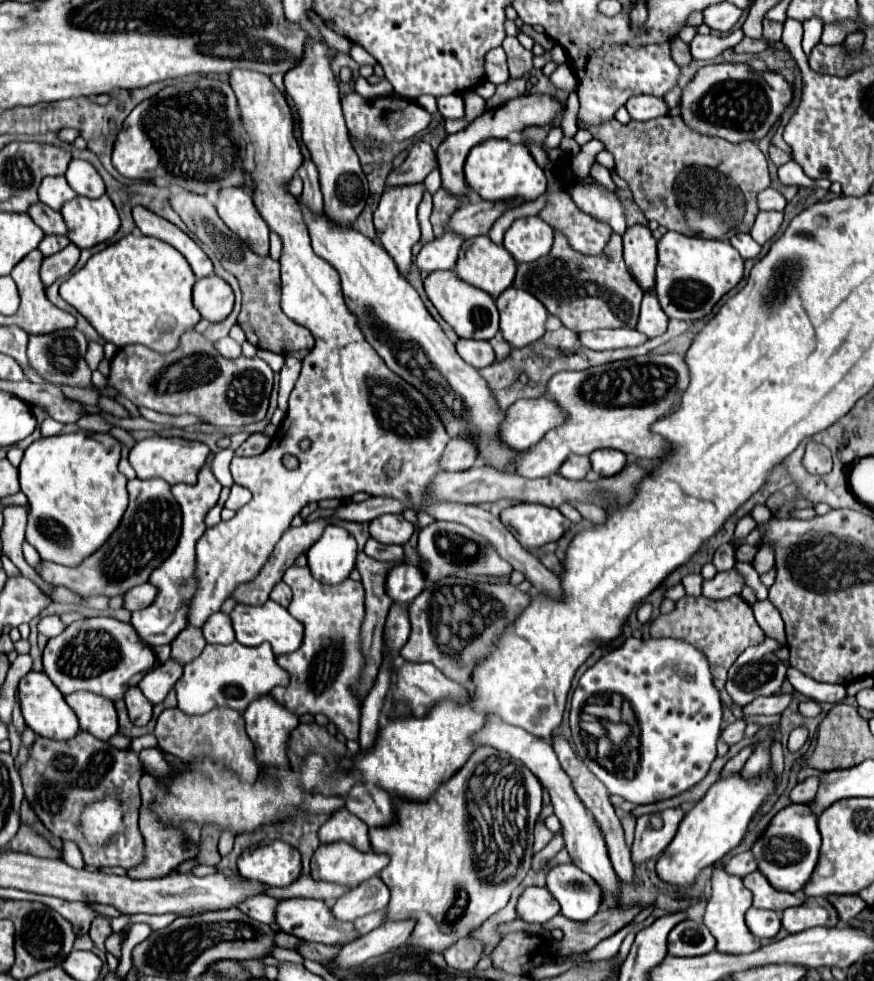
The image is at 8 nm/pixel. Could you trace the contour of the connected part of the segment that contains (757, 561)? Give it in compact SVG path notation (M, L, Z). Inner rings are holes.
M764 544L759 549L755 555L752 562L753 567L757 570L759 575L768 572L775 565L775 553L773 547Z

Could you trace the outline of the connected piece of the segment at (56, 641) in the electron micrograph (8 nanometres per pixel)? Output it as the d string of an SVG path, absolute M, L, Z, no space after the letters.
M85 618L67 626L59 636L51 638L43 650L45 674L61 690L71 694L87 690L109 700L121 700L129 686L137 686L141 678L155 668L153 648L139 642L131 624L115 618Z

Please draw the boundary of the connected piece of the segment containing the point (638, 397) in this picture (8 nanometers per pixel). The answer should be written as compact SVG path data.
M645 354L579 372L557 372L547 382L547 394L565 412L565 422L549 430L541 442L515 456L503 472L519 474L523 478L545 478L557 474L559 466L563 466L571 454L589 456L599 448L615 448L637 458L661 458L667 446L661 436L649 430L649 426L667 416L671 408L677 408L679 392L685 390L687 384L689 376L681 354Z

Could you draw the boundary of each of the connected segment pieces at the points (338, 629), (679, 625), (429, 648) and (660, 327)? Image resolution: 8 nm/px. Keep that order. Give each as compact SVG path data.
M309 566L287 568L283 582L293 590L289 612L303 628L303 644L299 650L277 656L277 664L289 672L289 684L271 690L281 704L289 706L295 714L325 714L345 734L347 740L359 738L361 722L361 698L353 690L361 680L363 650L359 650L359 630L365 618L365 592L363 584L351 578L339 584L323 584L313 578Z
M683 596L675 610L671 614L661 614L651 622L651 636L653 638L681 638L697 646L705 652L711 664L711 672L715 678L715 686L719 690L725 690L727 684L727 672L735 664L735 658L747 648L763 640L765 632L759 628L751 606L741 596L731 596L721 602L711 602L703 596Z
M443 578L437 584L429 584L411 604L411 636L401 650L401 656L409 662L431 662L447 678L459 682L471 690L471 670L479 658L491 650L503 628L521 614L529 604L529 594L519 592L509 582L473 582L465 578Z
M655 290L645 292L643 302L641 302L641 316L639 316L637 330L647 334L649 338L655 338L667 330L667 322L669 318L663 314Z

